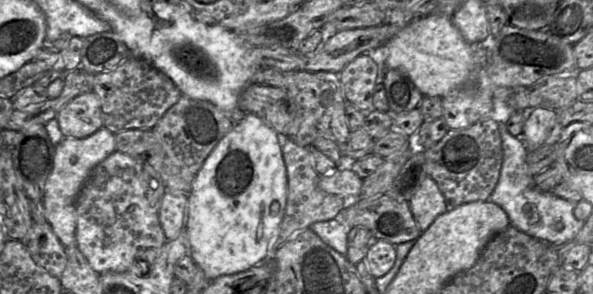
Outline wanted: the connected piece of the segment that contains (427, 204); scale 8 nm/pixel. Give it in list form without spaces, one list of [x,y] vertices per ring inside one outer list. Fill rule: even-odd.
[[[427,177],[408,201],[419,229],[423,232],[434,220],[445,213],[449,206],[436,182]]]

